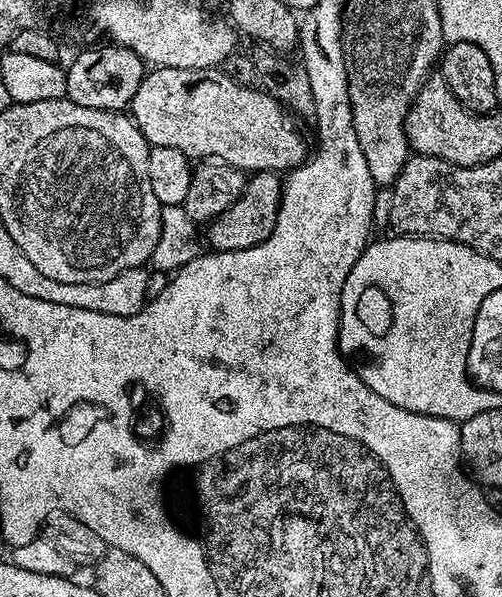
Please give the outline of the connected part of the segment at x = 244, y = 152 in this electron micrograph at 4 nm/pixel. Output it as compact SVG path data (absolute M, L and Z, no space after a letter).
M157 67L147 70L128 108L151 147L180 149L191 160L219 159L243 173L289 172L307 158L295 116L267 91L238 83L220 69Z

